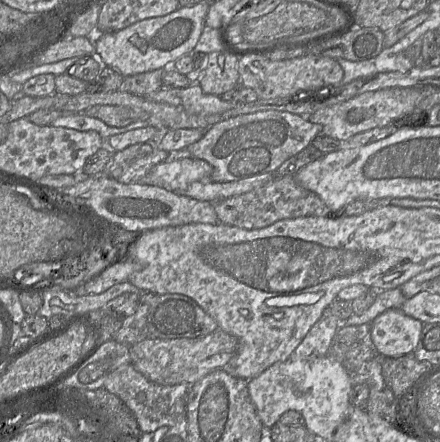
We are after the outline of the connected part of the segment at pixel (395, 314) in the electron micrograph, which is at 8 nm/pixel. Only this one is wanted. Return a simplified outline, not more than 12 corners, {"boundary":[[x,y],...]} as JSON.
{"boundary":[[400,309],[371,323],[385,358],[413,354],[424,323]]}

